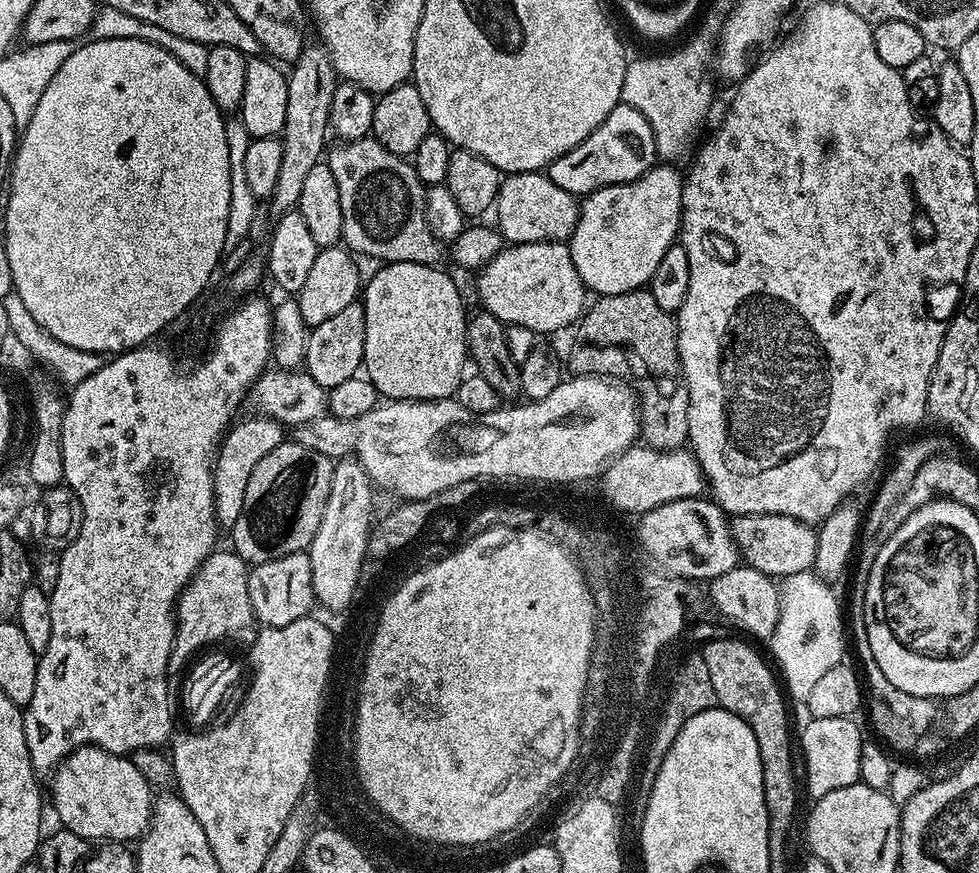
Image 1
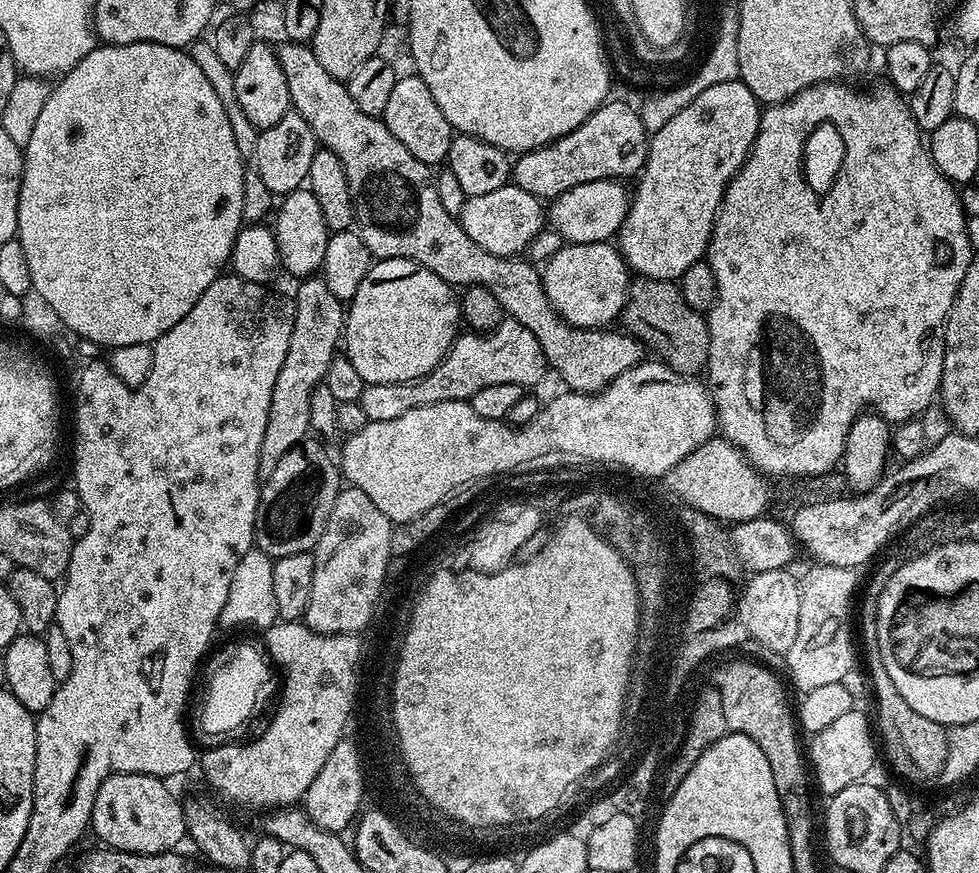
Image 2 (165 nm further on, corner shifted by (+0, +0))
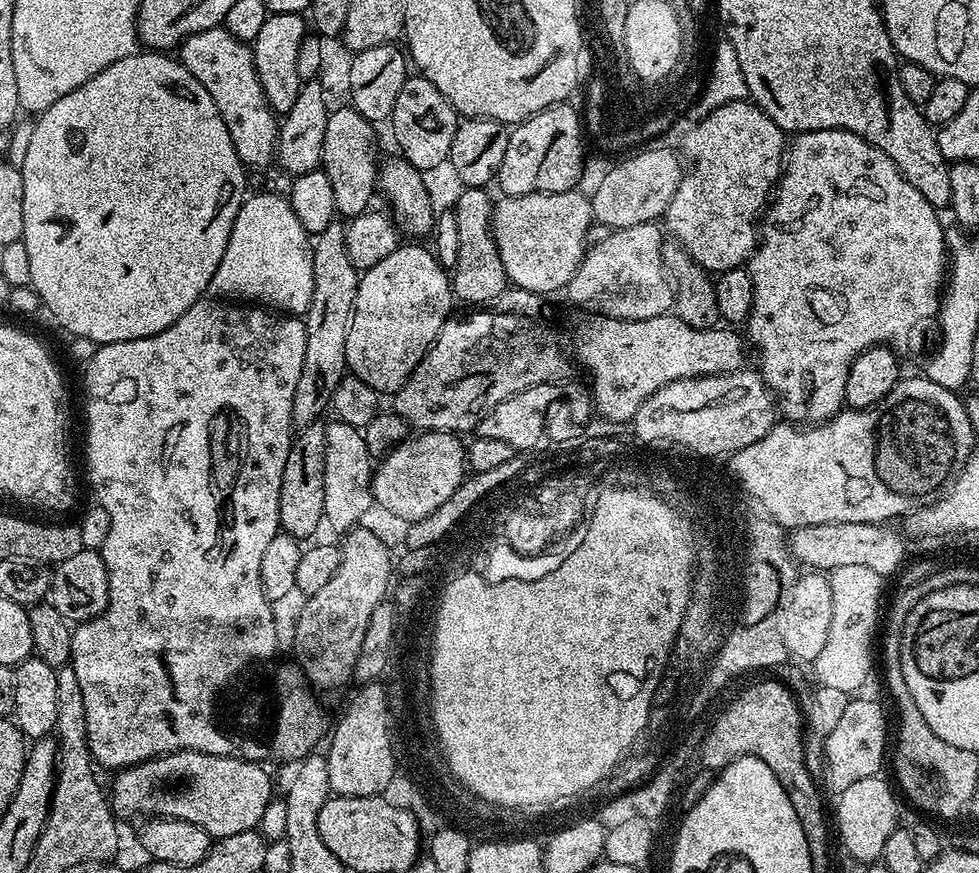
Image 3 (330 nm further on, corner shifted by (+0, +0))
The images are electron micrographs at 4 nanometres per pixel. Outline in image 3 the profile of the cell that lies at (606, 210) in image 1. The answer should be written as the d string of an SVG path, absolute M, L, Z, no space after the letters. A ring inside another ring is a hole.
M747 99L718 106L718 110L695 121L691 127L684 136L682 156L687 163L688 160L692 163L692 169L689 172L687 169L681 175L678 190L668 203L662 220L666 228L668 223L667 231L671 239L680 241L686 254L690 254L698 266L710 274L719 274L741 267L756 250L758 221L780 179L786 151L786 133L757 104Z

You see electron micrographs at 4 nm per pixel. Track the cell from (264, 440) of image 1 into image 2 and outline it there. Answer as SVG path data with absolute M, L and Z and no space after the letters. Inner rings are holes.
M304 278L297 284L300 285L294 291L294 334L290 334L290 350L286 350L286 362L282 362L278 382L274 382L266 434L262 434L260 475L264 478L272 473L278 462L282 462L282 454L289 452L309 435L311 390L323 381L341 347L344 334L345 305L337 296L330 294L330 286L326 286L323 278Z

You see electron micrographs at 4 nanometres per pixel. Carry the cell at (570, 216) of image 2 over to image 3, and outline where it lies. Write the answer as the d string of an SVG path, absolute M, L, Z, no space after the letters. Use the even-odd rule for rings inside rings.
M648 146L645 147L643 150L636 150L633 151L631 154L625 155L621 162L621 164L616 164L613 166L612 169L609 170L608 173L605 174L604 177L600 180L600 185L596 188L596 193L591 193L590 199L592 201L592 219L595 221L597 225L605 224L605 229L608 230L615 230L617 228L625 228L626 226L638 226L639 224L651 224L653 222L659 221L661 217L664 215L664 211L668 208L668 203L674 198L674 194L678 190L678 186L680 185L680 177L682 175L682 167L680 168L680 164L682 165L682 160L679 155L676 156L674 153L671 152L668 148L652 148L656 146Z

